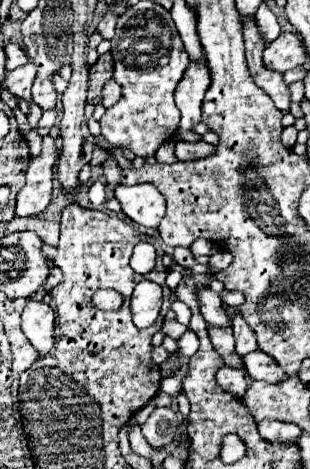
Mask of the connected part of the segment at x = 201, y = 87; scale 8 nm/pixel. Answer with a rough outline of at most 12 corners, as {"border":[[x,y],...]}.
{"border":[[189,62],[175,90],[179,130],[201,120],[211,84],[207,64]]}

